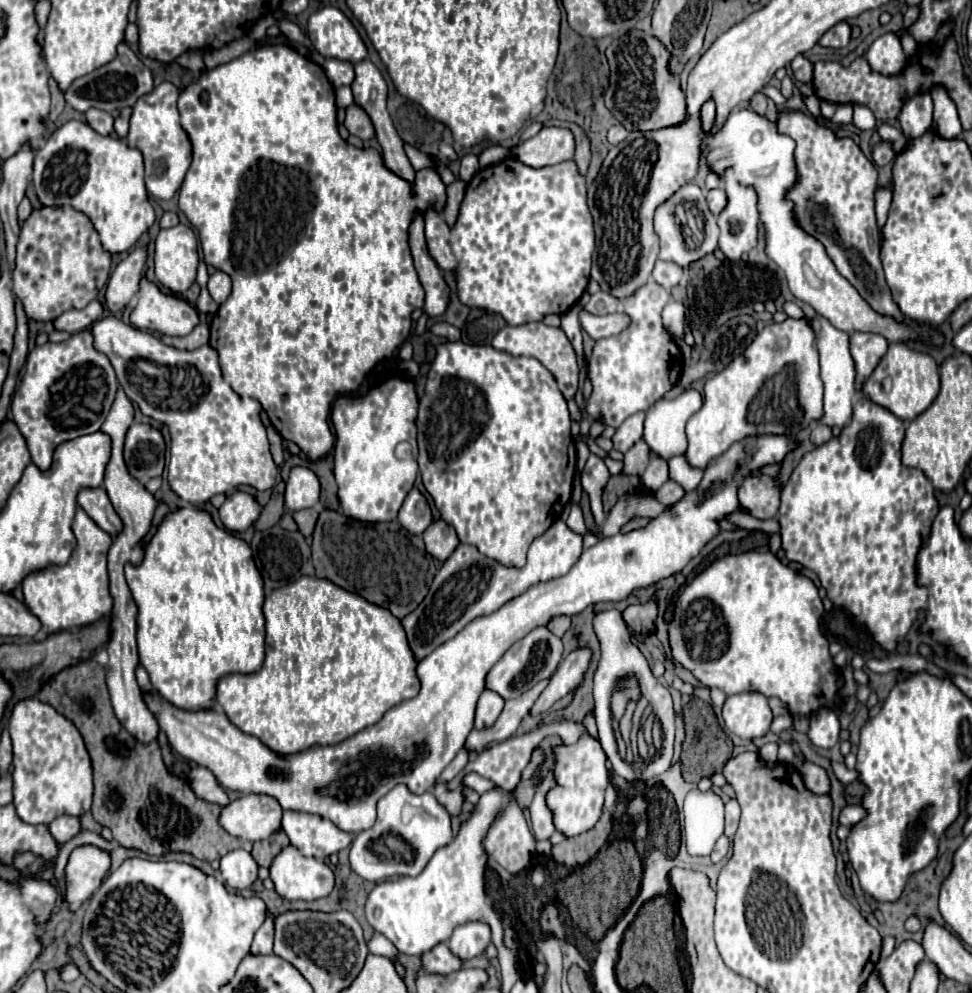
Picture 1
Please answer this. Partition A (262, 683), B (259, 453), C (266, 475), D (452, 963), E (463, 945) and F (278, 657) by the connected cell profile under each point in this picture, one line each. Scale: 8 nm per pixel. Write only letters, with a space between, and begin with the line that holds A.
A F
B C
D
E

